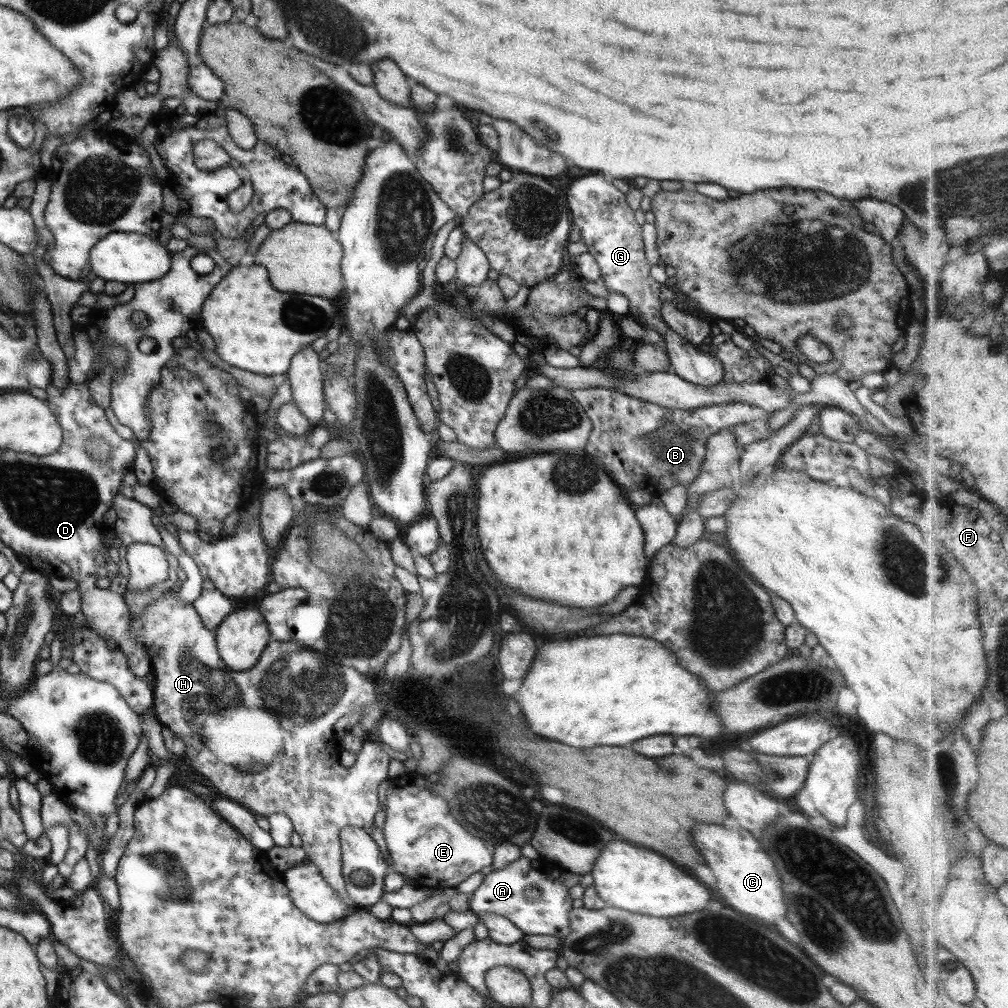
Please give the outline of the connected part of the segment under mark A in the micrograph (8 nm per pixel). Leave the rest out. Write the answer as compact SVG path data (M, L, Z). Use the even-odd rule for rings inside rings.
M520 856L517 860L506 864L499 870L491 871L483 877L482 882L471 893L468 910L477 918L485 913L504 916L512 922L523 935L553 936L558 939L569 934L569 911L572 909L571 897L563 886L566 873L555 868L554 871L546 869L545 863L540 859L527 859ZM534 886L538 895L533 900L523 896L524 888Z

